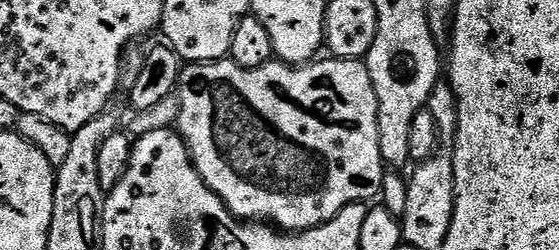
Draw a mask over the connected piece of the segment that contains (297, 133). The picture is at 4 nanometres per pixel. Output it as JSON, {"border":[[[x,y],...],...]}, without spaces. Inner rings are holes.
{"border":[[[326,56],[304,66],[291,66],[289,62],[272,60],[260,68],[240,68],[229,60],[207,62],[205,64],[183,65],[182,75],[178,77],[176,97],[178,99],[178,121],[176,129],[190,149],[190,160],[198,174],[208,184],[226,209],[239,220],[257,220],[269,224],[282,232],[301,232],[311,230],[328,220],[332,220],[348,204],[369,203],[382,193],[384,163],[380,156],[380,136],[378,135],[378,101],[372,88],[372,76],[365,61],[357,58],[335,58]]]}

